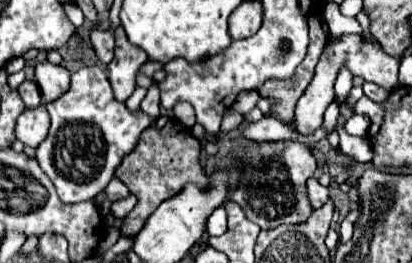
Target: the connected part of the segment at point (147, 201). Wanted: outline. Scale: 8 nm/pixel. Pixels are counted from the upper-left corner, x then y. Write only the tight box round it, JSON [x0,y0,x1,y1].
[115,120,209,238]

